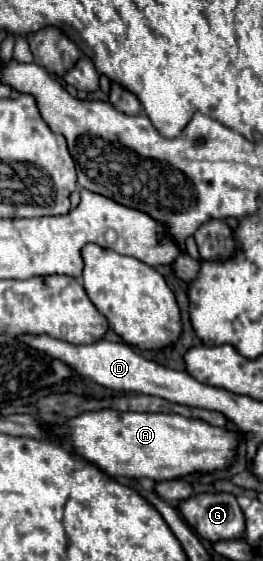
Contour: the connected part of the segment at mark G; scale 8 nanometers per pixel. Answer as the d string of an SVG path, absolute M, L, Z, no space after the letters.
M201 493L179 503L179 509L203 539L231 541L241 539L245 533L243 511L231 493Z

